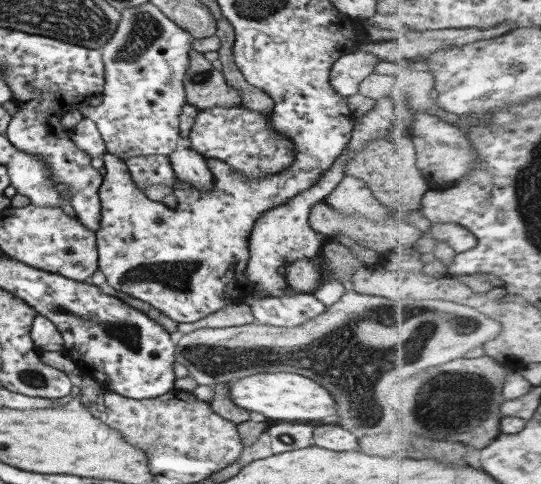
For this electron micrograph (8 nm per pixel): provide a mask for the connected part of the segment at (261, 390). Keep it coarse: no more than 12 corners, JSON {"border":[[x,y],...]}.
{"border":[[296,373],[226,383],[236,407],[267,421],[330,421],[334,399]]}

